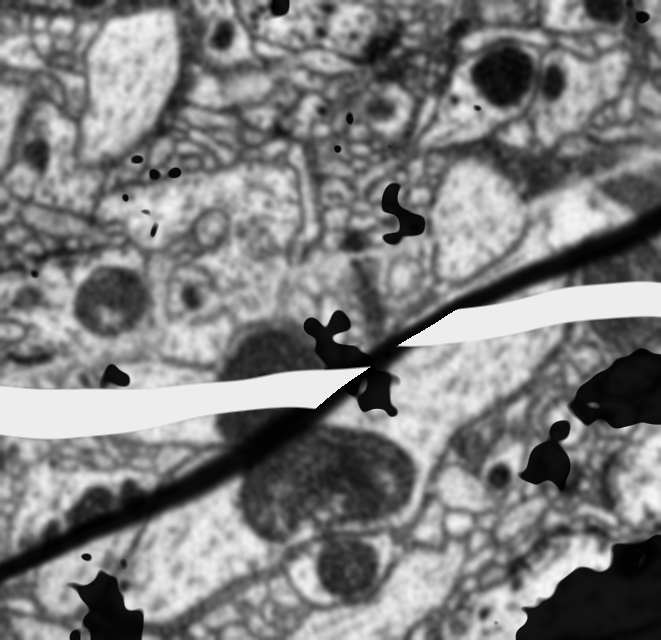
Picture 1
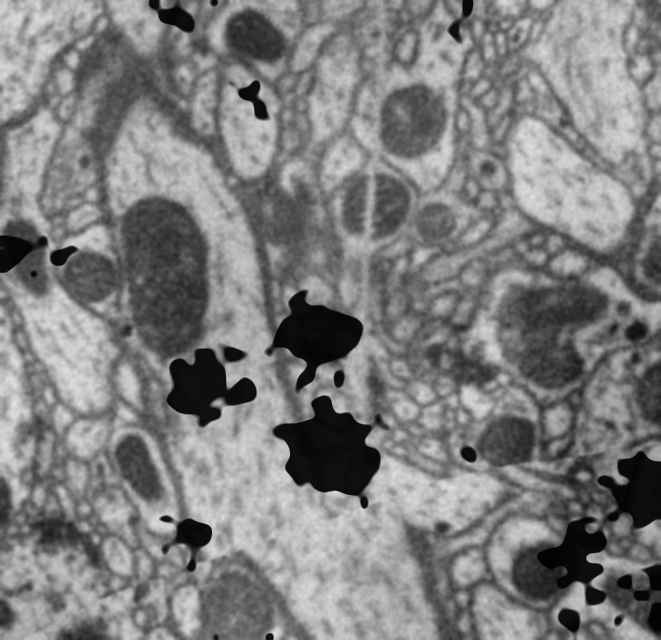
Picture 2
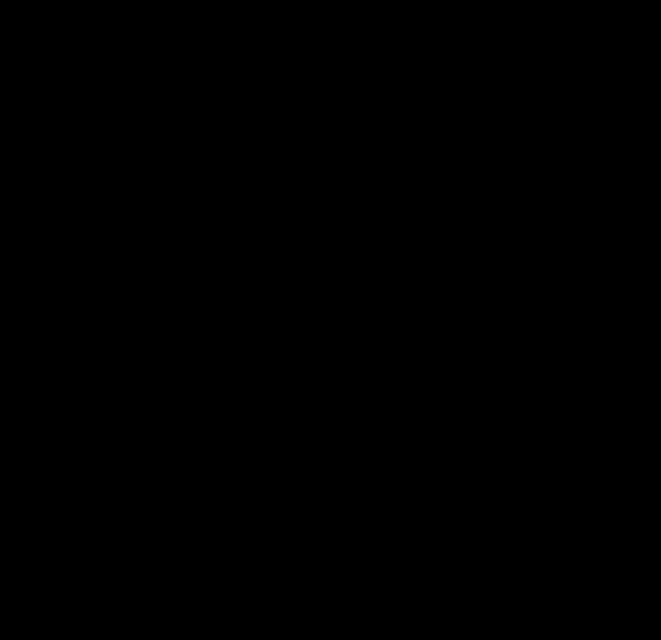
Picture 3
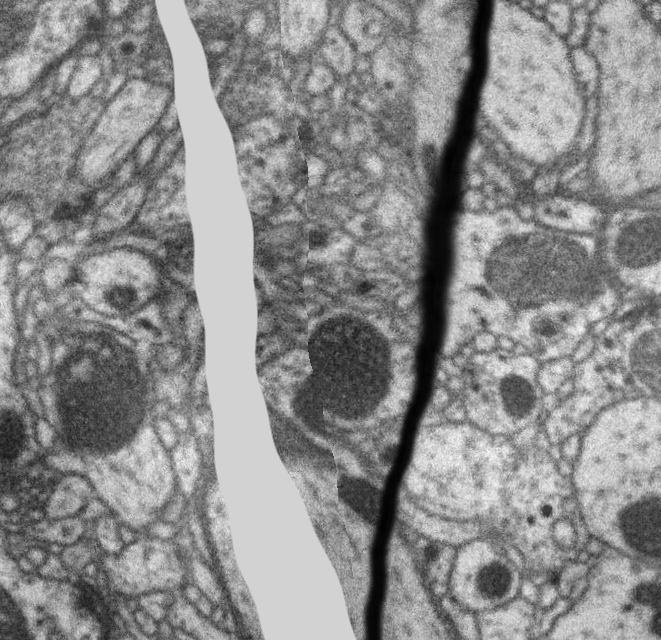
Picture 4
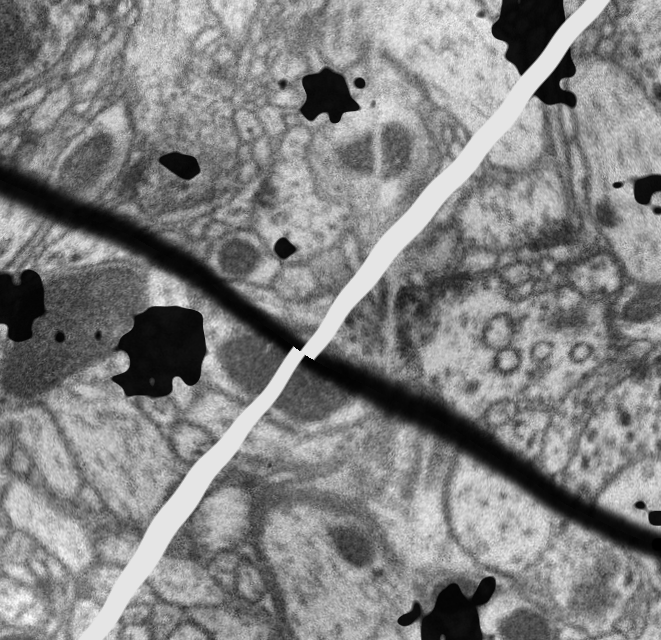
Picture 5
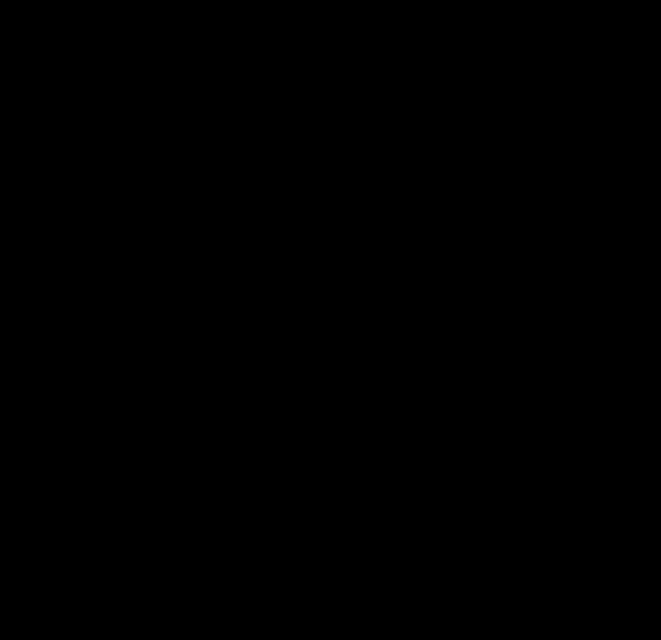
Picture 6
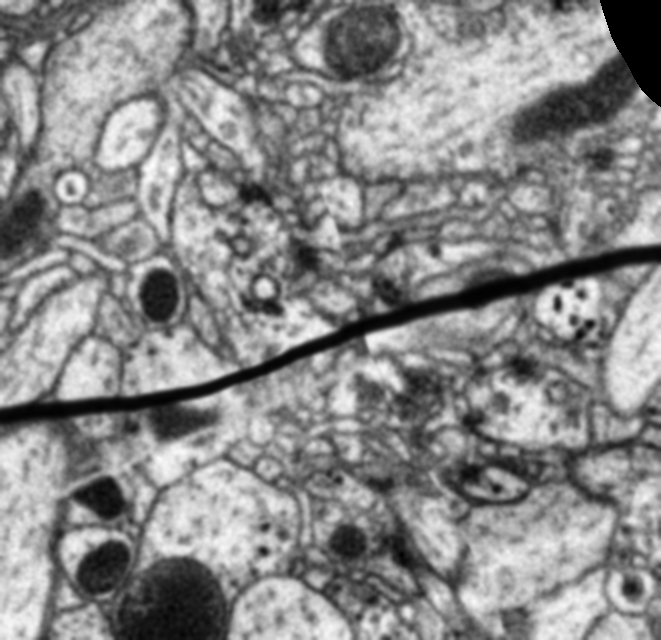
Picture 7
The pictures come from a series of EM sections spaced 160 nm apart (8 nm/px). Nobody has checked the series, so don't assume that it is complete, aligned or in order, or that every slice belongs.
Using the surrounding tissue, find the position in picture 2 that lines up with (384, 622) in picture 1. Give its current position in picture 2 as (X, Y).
(26, 287)

